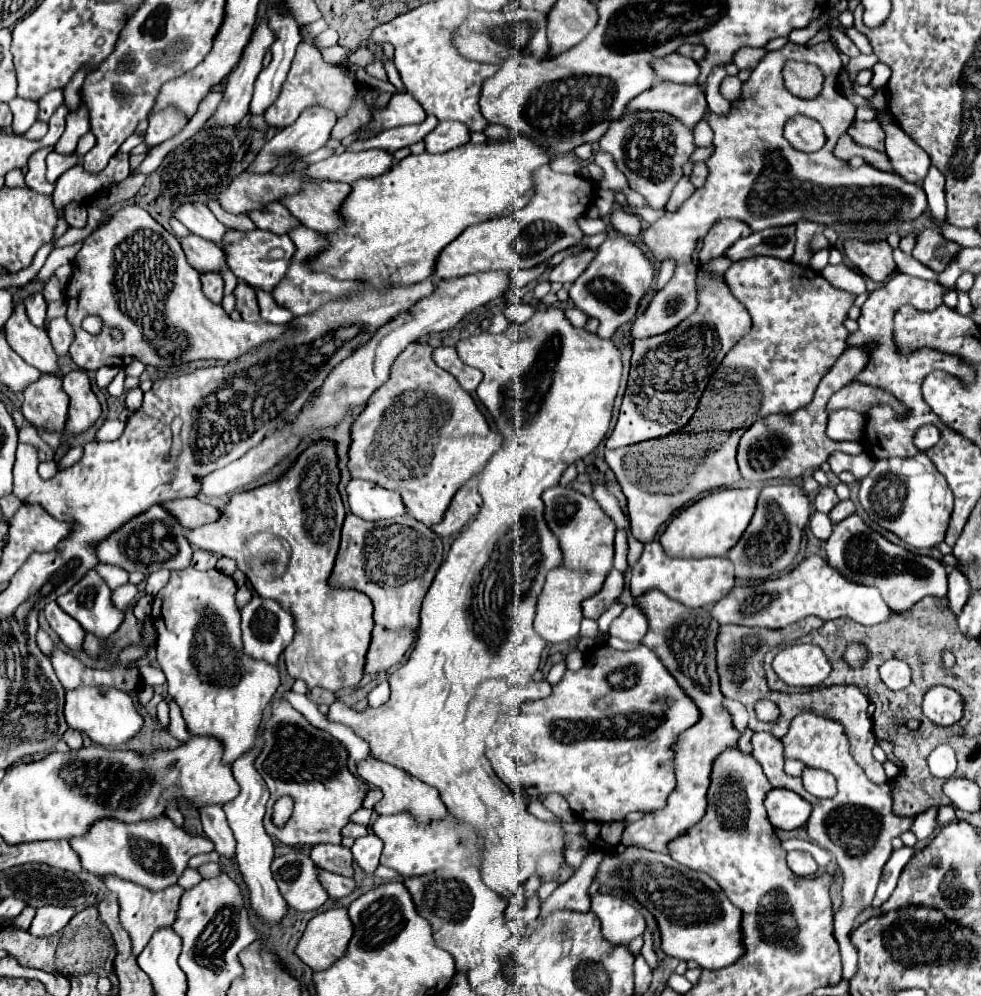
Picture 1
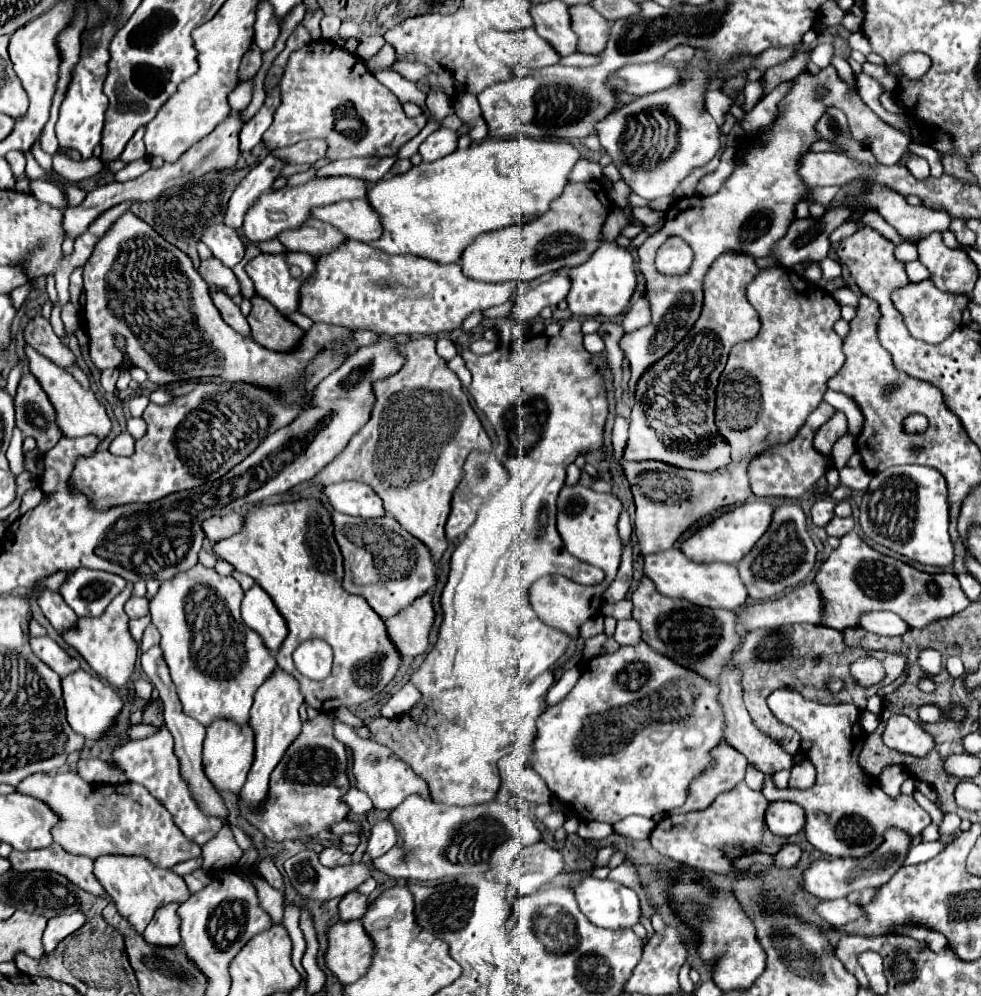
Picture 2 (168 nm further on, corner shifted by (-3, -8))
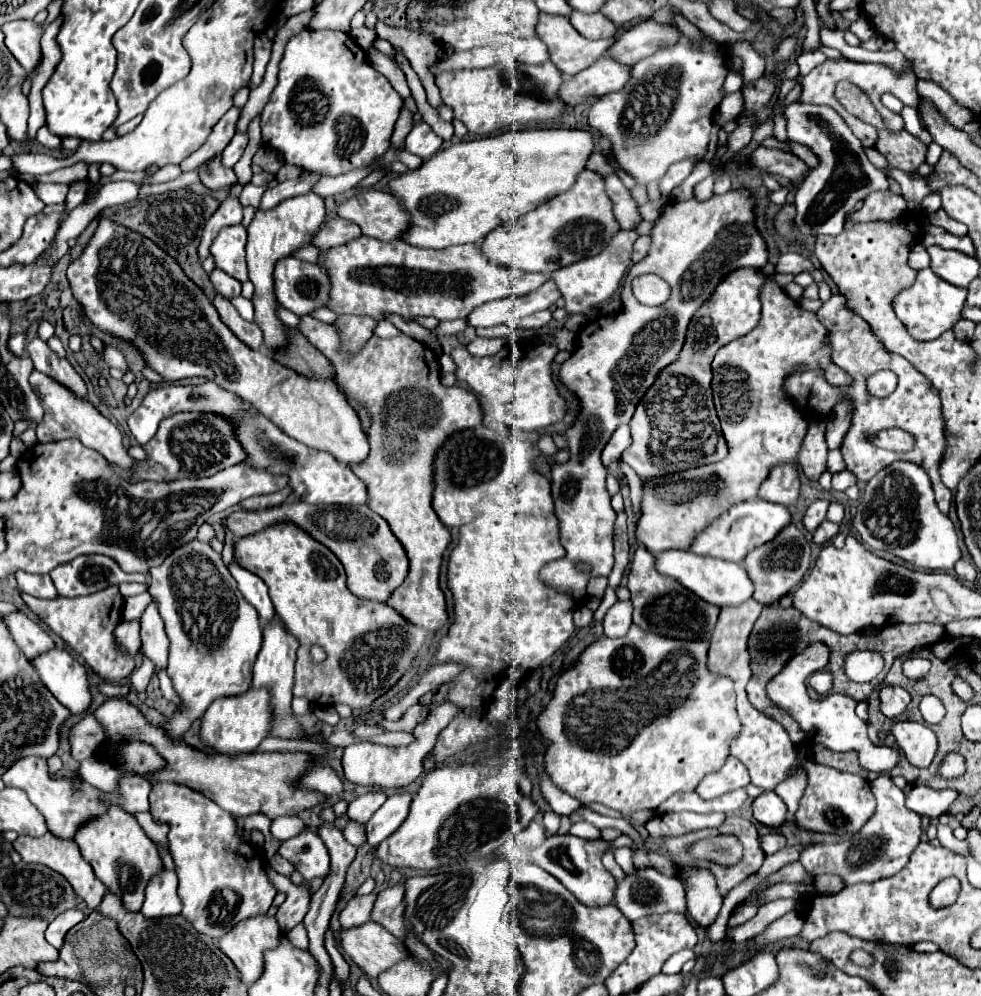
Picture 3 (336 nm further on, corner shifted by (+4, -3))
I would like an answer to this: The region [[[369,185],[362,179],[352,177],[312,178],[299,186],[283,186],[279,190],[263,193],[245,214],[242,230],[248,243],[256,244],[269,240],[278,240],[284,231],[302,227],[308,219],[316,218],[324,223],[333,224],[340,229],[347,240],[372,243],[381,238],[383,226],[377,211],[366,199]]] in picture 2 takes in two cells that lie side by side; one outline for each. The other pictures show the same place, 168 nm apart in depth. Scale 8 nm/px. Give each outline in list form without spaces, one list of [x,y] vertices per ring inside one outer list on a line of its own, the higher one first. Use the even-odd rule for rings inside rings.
[[[352,177],[312,178],[299,186],[283,186],[279,190],[269,190],[263,193],[245,214],[242,230],[248,243],[256,244],[269,240],[278,240],[278,235],[284,231],[292,231],[302,227],[308,219],[314,218],[312,210],[333,203],[352,199],[366,198],[369,185],[362,179]]]
[[[366,198],[314,208],[312,215],[324,223],[333,224],[347,236],[347,240],[372,243],[383,233],[380,216]]]

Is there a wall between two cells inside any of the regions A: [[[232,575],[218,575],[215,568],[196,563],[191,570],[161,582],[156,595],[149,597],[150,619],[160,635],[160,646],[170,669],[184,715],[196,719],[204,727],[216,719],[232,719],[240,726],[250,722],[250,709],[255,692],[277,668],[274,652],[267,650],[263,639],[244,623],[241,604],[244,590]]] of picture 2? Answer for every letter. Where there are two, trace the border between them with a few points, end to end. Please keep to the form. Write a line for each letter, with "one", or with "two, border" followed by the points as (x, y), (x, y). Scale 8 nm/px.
A: one

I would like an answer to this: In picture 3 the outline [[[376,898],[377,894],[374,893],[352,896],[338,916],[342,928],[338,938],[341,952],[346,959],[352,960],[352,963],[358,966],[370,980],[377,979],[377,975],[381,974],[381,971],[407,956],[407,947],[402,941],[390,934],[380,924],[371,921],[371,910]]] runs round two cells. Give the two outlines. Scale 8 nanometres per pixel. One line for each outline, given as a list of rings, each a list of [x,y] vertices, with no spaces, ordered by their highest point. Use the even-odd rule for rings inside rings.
[[[377,894],[355,895],[346,902],[346,906],[341,910],[338,920],[342,929],[354,928],[371,921],[371,910]]]
[[[376,922],[342,929],[339,934],[341,952],[352,960],[370,980],[407,956],[407,947]]]

